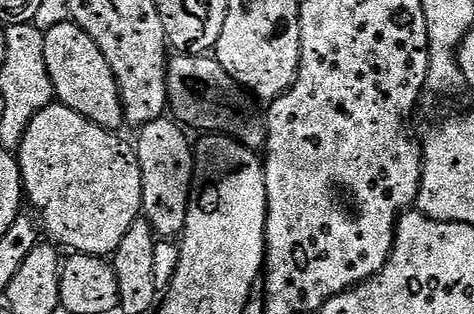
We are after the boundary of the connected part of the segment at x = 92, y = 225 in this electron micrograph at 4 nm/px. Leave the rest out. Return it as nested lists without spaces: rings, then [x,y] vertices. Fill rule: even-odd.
[[[52,102],[46,106],[45,109],[40,111],[40,113],[36,114],[36,116],[32,117],[17,151],[19,175],[23,177],[23,190],[26,199],[29,201],[29,204],[31,200],[32,206],[36,208],[34,211],[41,221],[42,231],[46,233],[46,235],[48,232],[48,234],[52,236],[48,237],[50,237],[56,245],[62,246],[64,249],[66,249],[65,247],[71,248],[67,250],[75,254],[102,256],[107,258],[117,250],[117,246],[121,246],[121,238],[125,238],[125,234],[129,234],[129,226],[133,226],[133,222],[140,219],[143,211],[143,179],[141,178],[139,157],[136,149],[132,147],[132,145],[130,148],[121,137],[122,135],[110,132],[108,128],[102,128],[93,122],[89,122],[84,116],[77,114],[77,110],[69,110],[69,106],[65,106],[58,102]]]

